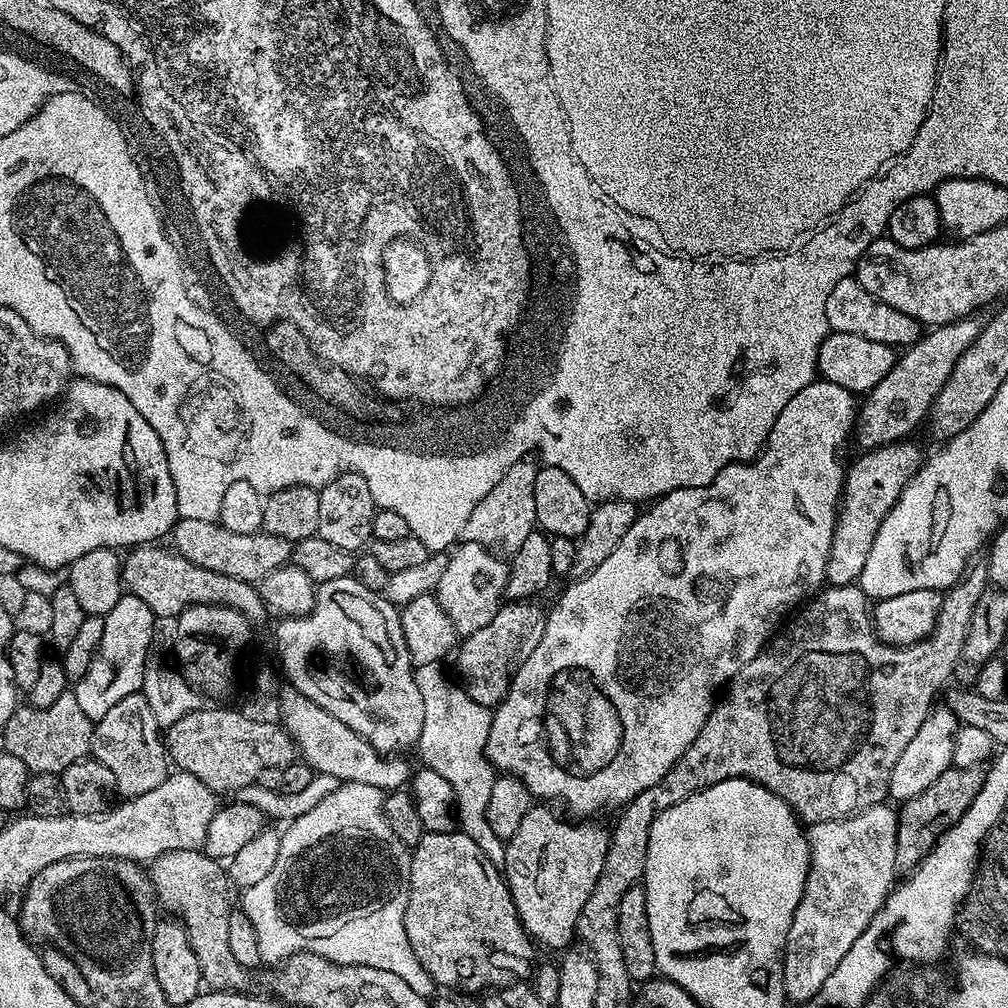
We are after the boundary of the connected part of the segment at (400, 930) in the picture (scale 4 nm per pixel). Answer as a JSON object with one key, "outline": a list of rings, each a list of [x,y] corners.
{"outline":[[[341,783],[318,806],[302,814],[280,832],[278,859],[270,874],[255,886],[243,889],[242,911],[254,922],[258,934],[261,961],[276,966],[296,952],[313,952],[336,964],[374,966],[398,974],[403,984],[408,984],[414,994],[431,997],[434,985],[430,974],[414,958],[410,938],[406,938],[406,902],[410,882],[412,853],[405,844],[398,842],[390,822],[384,817],[385,793],[378,786]]]}

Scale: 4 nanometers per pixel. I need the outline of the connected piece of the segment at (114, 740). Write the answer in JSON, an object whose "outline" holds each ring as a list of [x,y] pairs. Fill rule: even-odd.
{"outline":[[[143,691],[130,694],[130,698],[122,698],[122,702],[117,702],[107,714],[95,721],[91,755],[102,762],[110,774],[114,774],[116,791],[121,797],[150,794],[150,790],[162,786],[170,774],[170,757],[156,714],[150,710],[150,702],[146,702]]]}

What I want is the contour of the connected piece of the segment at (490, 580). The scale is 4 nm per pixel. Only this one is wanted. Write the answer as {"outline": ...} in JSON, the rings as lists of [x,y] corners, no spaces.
{"outline":[[[462,542],[447,557],[447,566],[434,597],[461,637],[482,630],[494,618],[503,601],[508,568],[507,563],[496,556],[500,557],[480,543]]]}

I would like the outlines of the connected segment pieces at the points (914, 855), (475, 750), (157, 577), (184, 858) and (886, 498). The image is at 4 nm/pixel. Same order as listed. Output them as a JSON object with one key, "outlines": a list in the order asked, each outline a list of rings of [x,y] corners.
{"outlines":[[[[953,766],[946,769],[922,794],[903,801],[899,805],[896,818],[896,867],[901,873],[911,873],[912,869],[924,861],[932,847],[940,841],[940,836],[956,823],[974,802],[974,798],[984,785],[985,769],[980,766]]],[[[440,662],[415,665],[414,682],[423,708],[422,734],[416,743],[421,763],[442,775],[455,791],[457,811],[462,815],[462,831],[474,838],[485,859],[496,867],[505,860],[505,841],[494,834],[484,814],[489,806],[490,793],[497,773],[485,754],[485,744],[492,725],[489,708],[474,702],[461,685],[448,678]]],[[[142,544],[133,547],[122,560],[125,589],[131,595],[142,598],[142,602],[150,606],[153,617],[175,618],[189,604],[224,604],[241,612],[250,622],[263,618],[266,605],[256,584],[248,584],[245,580],[230,578],[226,574],[218,574],[214,570],[206,570],[187,562],[172,564],[173,549],[160,547],[164,546]]],[[[174,850],[151,861],[150,875],[159,907],[178,918],[188,930],[190,946],[198,954],[203,983],[212,990],[247,989],[249,969],[236,964],[234,954],[230,954],[230,914],[234,904],[228,893],[230,881],[225,865],[203,850]]],[[[897,442],[894,444],[883,444],[880,448],[869,448],[861,451],[860,457],[853,464],[847,465],[844,474],[844,494],[840,501],[840,507],[836,514],[836,529],[832,539],[832,554],[828,557],[828,570],[826,580],[829,585],[837,584],[855,585],[862,574],[862,566],[866,566],[866,558],[870,558],[870,546],[874,546],[874,538],[878,538],[878,530],[890,514],[894,502],[902,494],[902,490],[910,482],[913,474],[920,469],[922,455],[920,448],[912,442]]]]}

